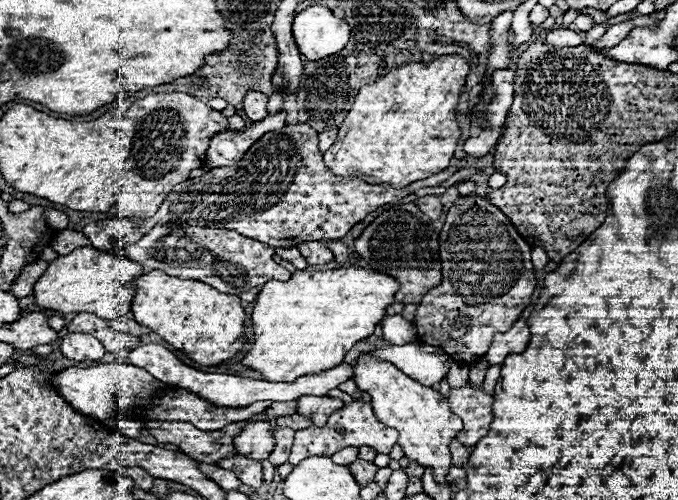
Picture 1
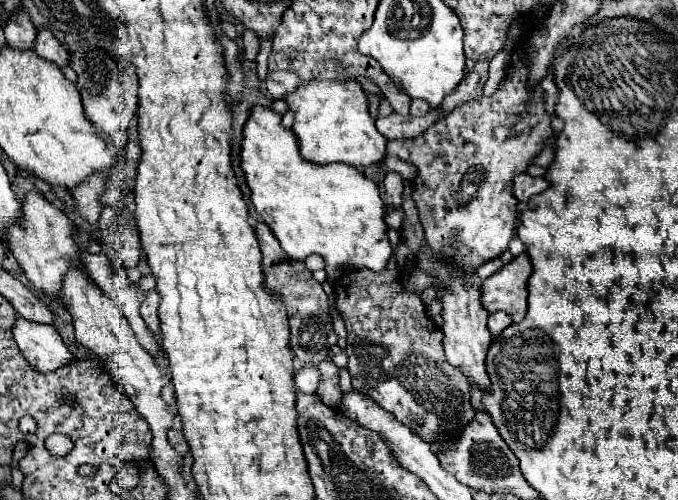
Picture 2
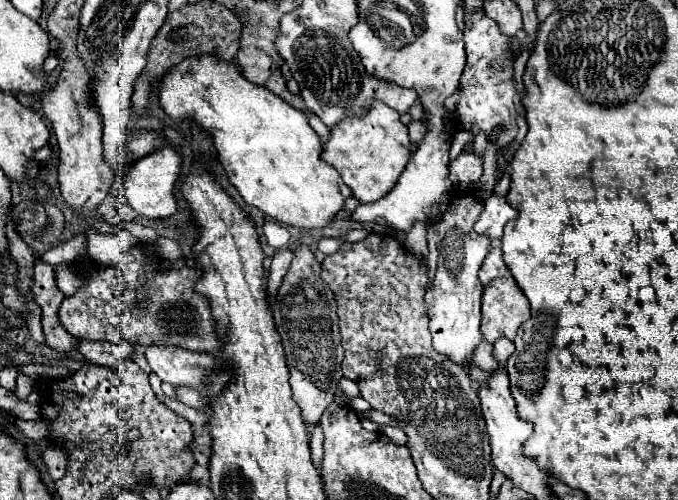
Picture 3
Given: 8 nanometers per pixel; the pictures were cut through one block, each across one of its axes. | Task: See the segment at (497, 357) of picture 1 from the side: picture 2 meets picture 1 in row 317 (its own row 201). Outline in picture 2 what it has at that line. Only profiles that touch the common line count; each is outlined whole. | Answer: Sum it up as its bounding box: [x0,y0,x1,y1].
[514,172,548,202]

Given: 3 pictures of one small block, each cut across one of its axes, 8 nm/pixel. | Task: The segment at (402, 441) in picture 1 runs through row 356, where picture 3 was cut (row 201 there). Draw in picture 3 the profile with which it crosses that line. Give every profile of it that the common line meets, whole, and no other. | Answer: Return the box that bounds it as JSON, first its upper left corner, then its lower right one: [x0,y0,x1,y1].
[322,102,410,204]

